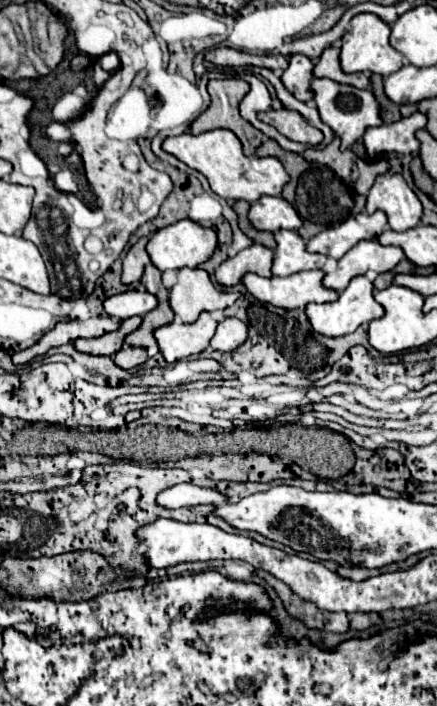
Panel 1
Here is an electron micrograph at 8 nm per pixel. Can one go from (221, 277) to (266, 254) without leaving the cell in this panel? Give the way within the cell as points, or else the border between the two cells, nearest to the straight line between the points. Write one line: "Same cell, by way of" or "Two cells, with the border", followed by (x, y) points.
Same cell, by way of (242, 259)

